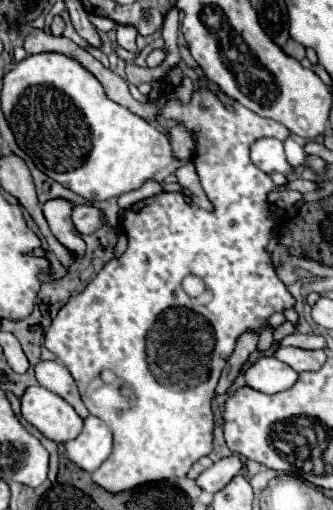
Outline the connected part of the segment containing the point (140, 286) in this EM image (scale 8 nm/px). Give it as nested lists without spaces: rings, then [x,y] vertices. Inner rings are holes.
[[[199,87],[191,101],[189,103],[181,103],[177,99],[167,99],[159,111],[159,117],[163,119],[173,119],[177,121],[179,125],[183,125],[193,141],[195,141],[195,149],[193,149],[193,163],[195,163],[195,169],[201,169],[201,187],[205,189],[209,201],[215,205],[213,211],[205,211],[201,209],[199,205],[195,205],[187,195],[181,195],[181,193],[159,193],[159,195],[153,195],[149,199],[143,199],[139,201],[139,205],[133,205],[129,207],[125,213],[123,213],[123,229],[125,229],[125,235],[127,235],[127,249],[125,253],[119,257],[119,259],[111,259],[103,265],[103,269],[97,273],[97,277],[79,293],[79,295],[73,295],[63,307],[61,311],[57,313],[57,317],[53,319],[53,323],[49,325],[47,333],[45,333],[45,347],[57,355],[57,359],[69,369],[69,373],[73,375],[77,387],[79,387],[79,393],[83,397],[83,403],[87,405],[89,413],[103,419],[111,431],[113,431],[113,453],[109,459],[105,459],[101,463],[101,467],[93,473],[93,481],[97,485],[101,485],[103,489],[107,491],[129,491],[141,483],[147,483],[147,481],[163,481],[163,479],[175,479],[175,477],[185,477],[187,471],[191,469],[191,465],[203,457],[203,455],[209,455],[211,449],[213,449],[213,413],[211,413],[211,399],[213,399],[213,391],[215,391],[215,385],[219,381],[219,375],[225,367],[225,361],[229,359],[231,351],[235,349],[235,343],[239,339],[239,335],[251,331],[251,333],[257,333],[257,349],[259,351],[267,351],[271,345],[273,345],[273,327],[269,325],[269,317],[275,313],[275,311],[283,311],[287,307],[293,307],[295,305],[295,299],[293,295],[287,291],[287,287],[283,285],[283,281],[279,279],[277,275],[277,267],[275,267],[275,259],[273,255],[267,251],[267,245],[271,241],[271,235],[275,231],[275,227],[281,227],[283,225],[283,219],[281,215],[277,215],[271,205],[267,203],[267,195],[273,191],[275,183],[271,181],[271,177],[267,173],[263,173],[261,169],[257,169],[251,159],[249,159],[249,147],[257,141],[257,139],[263,139],[263,137],[275,137],[275,139],[287,139],[289,137],[289,129],[283,127],[281,123],[273,121],[273,119],[267,119],[267,117],[261,117],[261,115],[255,115],[253,111],[249,111],[247,107],[243,107],[241,103],[233,103],[231,107],[225,107],[217,95],[207,89],[207,87]],[[187,275],[201,275],[201,279],[205,281],[207,289],[213,293],[213,299],[207,303],[207,305],[193,305],[191,299],[187,297],[187,293],[183,291],[181,287],[181,281],[187,277]],[[103,369],[111,369],[119,379],[117,383],[113,385],[103,385],[101,389],[93,391],[91,395],[87,395],[87,383],[97,377]],[[121,385],[129,385],[133,391],[135,391],[135,399],[125,399],[121,393],[119,393],[119,387]]]

